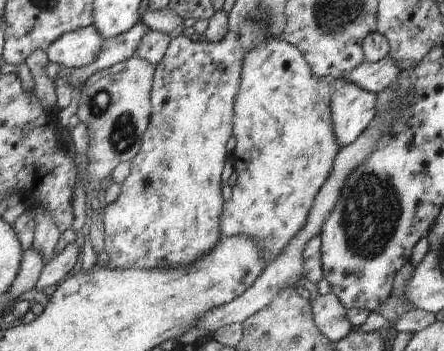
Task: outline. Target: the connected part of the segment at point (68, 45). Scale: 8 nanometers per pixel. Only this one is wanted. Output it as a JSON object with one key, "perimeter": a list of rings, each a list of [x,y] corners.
{"perimeter":[[[94,26],[64,33],[46,49],[48,61],[73,69],[88,66],[95,61],[103,40]]]}

